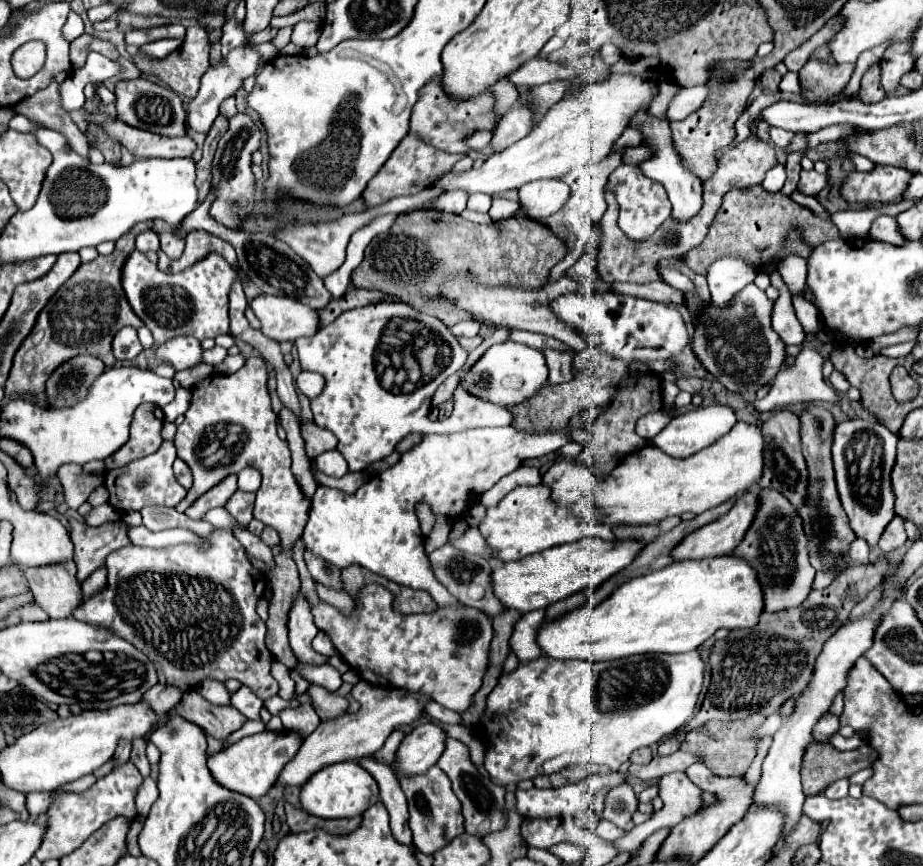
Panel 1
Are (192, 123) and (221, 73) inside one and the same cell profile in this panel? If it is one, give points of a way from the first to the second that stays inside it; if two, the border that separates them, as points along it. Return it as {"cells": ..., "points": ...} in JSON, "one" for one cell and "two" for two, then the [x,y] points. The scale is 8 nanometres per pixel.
{"cells":"one","points":[[198,125],[214,102]]}

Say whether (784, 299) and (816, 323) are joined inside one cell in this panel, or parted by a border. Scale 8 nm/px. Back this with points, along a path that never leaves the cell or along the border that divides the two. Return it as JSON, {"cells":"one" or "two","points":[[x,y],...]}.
{"cells":"two","points":[[792,297],[796,317],[802,324],[804,333],[807,336]]}

